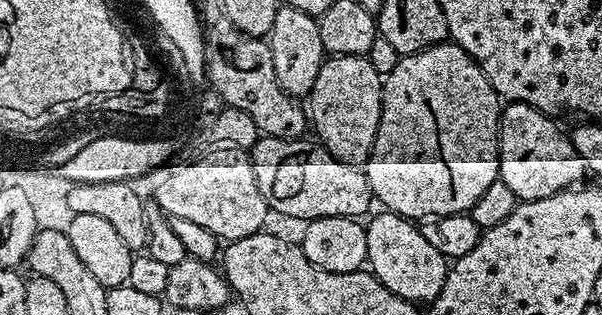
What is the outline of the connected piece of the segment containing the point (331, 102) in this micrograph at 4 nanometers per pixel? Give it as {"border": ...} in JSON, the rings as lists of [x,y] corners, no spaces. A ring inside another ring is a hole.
{"border":[[[332,55],[323,58],[316,85],[308,96],[308,119],[317,142],[345,163],[365,164],[376,141],[382,116],[383,76],[372,69],[369,58],[360,55]]]}

